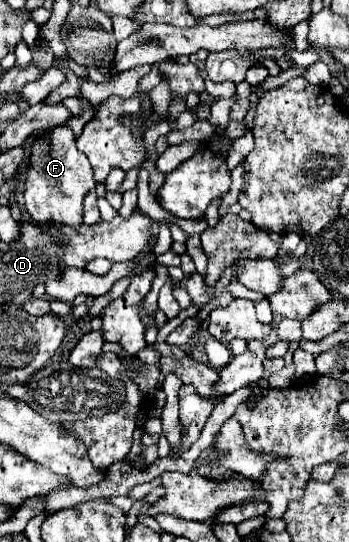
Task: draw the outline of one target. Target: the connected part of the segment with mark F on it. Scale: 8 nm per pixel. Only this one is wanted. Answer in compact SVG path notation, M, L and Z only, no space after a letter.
M55 126L35 136L27 154L25 170L25 210L39 226L65 224L79 228L83 224L83 198L95 188L89 160L77 150L75 134L67 126Z

